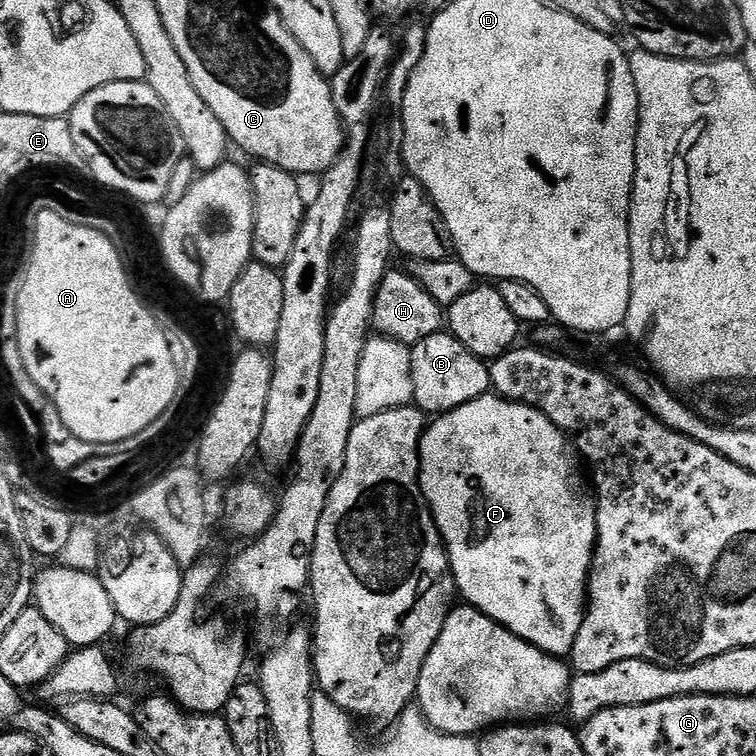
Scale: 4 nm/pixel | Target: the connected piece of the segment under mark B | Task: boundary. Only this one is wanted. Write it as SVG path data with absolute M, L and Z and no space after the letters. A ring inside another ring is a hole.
M447 331L436 332L430 338L411 345L412 399L415 407L425 414L443 414L480 396L489 395L492 383L489 365L470 354Z

